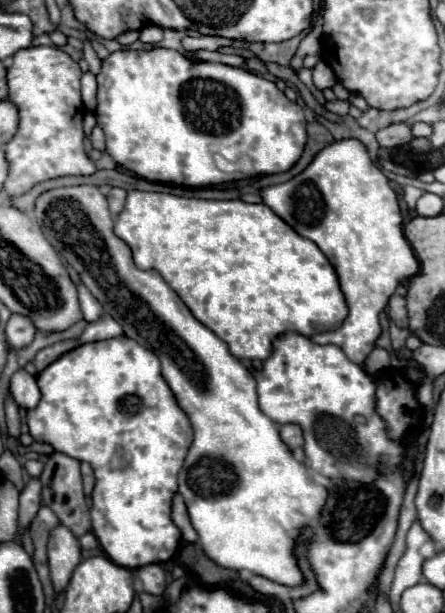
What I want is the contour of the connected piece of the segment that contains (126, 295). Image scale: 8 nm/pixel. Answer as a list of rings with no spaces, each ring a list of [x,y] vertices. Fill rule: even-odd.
[[[66,186],[42,192],[36,198],[34,218],[46,240],[80,274],[82,284],[98,302],[104,302],[104,312],[124,328],[128,338],[160,358],[162,376],[174,392],[178,406],[190,418],[194,430],[194,442],[188,450],[186,464],[178,474],[178,492],[184,496],[190,522],[198,532],[204,554],[222,568],[248,570],[284,586],[296,586],[302,582],[302,572],[292,554],[294,542],[298,532],[318,518],[318,510],[322,508],[322,502],[326,502],[326,488],[308,480],[306,466],[294,460],[286,444],[280,440],[276,424],[258,408],[254,376],[228,352],[224,340],[192,316],[158,272],[136,268],[130,248],[112,232],[114,222],[108,212],[106,196],[96,186]]]

